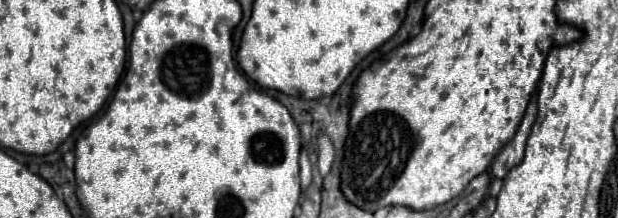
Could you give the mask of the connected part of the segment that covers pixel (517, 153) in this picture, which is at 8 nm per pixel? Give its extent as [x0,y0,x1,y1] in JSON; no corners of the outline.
[490,94,536,178]

